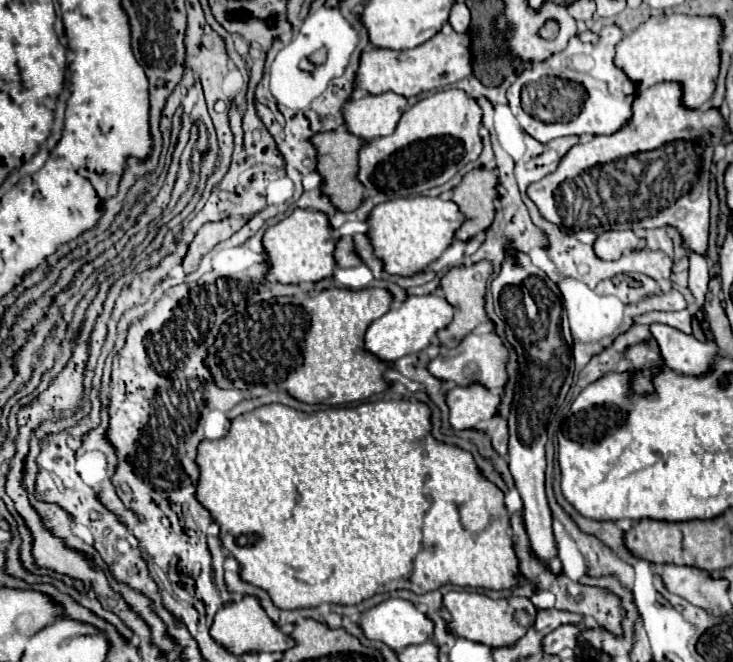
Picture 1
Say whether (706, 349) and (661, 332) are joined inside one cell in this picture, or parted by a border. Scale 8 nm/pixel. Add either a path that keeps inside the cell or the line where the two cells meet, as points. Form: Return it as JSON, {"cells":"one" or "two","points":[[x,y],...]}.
{"cells":"one","points":[[679,337]]}

